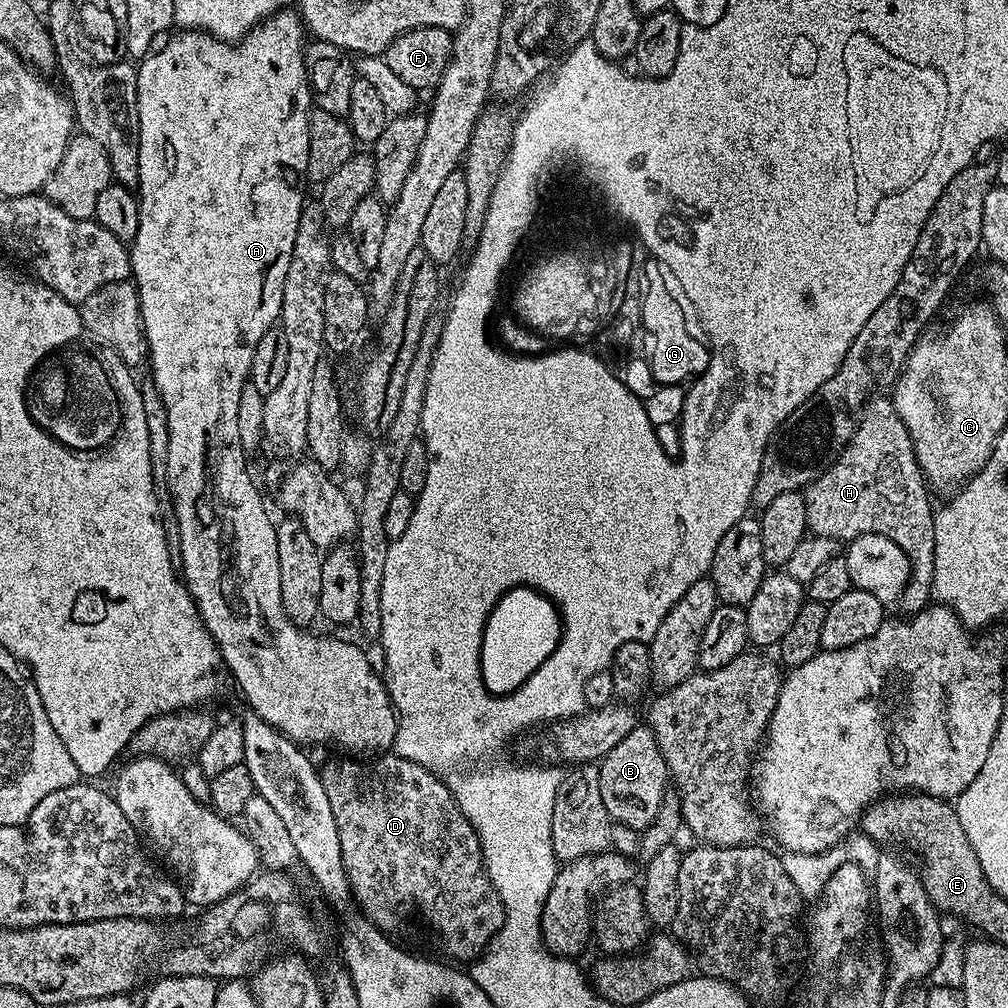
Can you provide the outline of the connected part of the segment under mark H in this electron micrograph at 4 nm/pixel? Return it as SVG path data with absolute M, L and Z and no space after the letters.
M876 394L871 397L871 399L868 400L866 404L864 404L862 411L859 413L858 416L858 423L855 425L855 432L853 433L852 437L850 437L848 445L845 446L844 449L841 450L841 452L838 453L835 460L832 461L832 465L830 467L825 468L824 473L822 473L819 478L816 479L812 484L808 485L807 488L803 489L804 494L804 501L806 502L806 522L808 523L808 532L815 534L817 536L837 536L840 538L851 538L854 536L861 536L862 534L882 534L886 538L890 538L890 542L898 542L898 546L902 549L903 552L905 552L908 555L908 561L910 562L910 566L912 569L910 570L910 578L908 579L907 586L904 587L904 592L902 595L900 595L899 601L898 601L898 608L901 608L901 613L904 614L915 614L917 612L922 611L923 608L929 607L930 601L933 599L932 594L932 583L934 582L934 504L931 504L930 501L928 501L928 492L930 493L929 485L926 483L924 478L924 471L920 468L920 463L916 460L916 451L914 450L914 446L912 445L912 439L910 438L910 434L906 430L906 426L902 422L902 418L897 414L896 407L892 405L891 399L887 395L882 396L884 394Z

